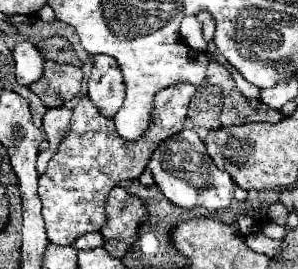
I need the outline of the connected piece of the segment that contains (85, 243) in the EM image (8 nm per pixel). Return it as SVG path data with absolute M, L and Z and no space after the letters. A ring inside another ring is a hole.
M91 232L91 234L79 236L79 240L75 240L71 246L77 248L77 250L93 250L93 248L103 246L103 238L101 238L99 232Z

